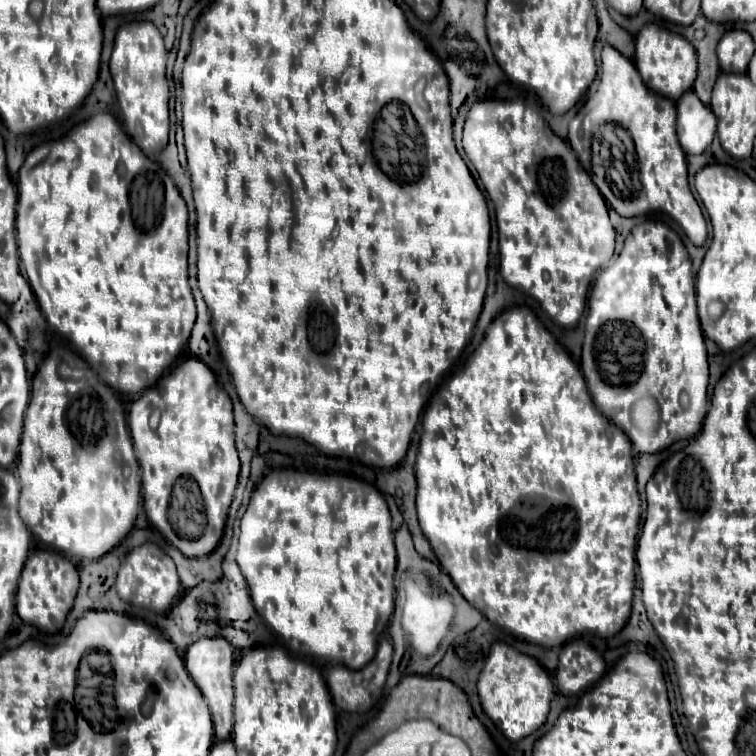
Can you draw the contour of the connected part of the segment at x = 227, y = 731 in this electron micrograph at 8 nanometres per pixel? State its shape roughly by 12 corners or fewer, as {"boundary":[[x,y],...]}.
{"boundary":[[199,638],[185,668],[209,704],[215,738],[233,732],[233,646]]}

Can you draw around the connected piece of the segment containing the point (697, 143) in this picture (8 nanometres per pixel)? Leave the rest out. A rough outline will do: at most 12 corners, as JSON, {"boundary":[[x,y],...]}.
{"boundary":[[695,96],[677,102],[677,138],[685,154],[703,154],[717,120]]}

